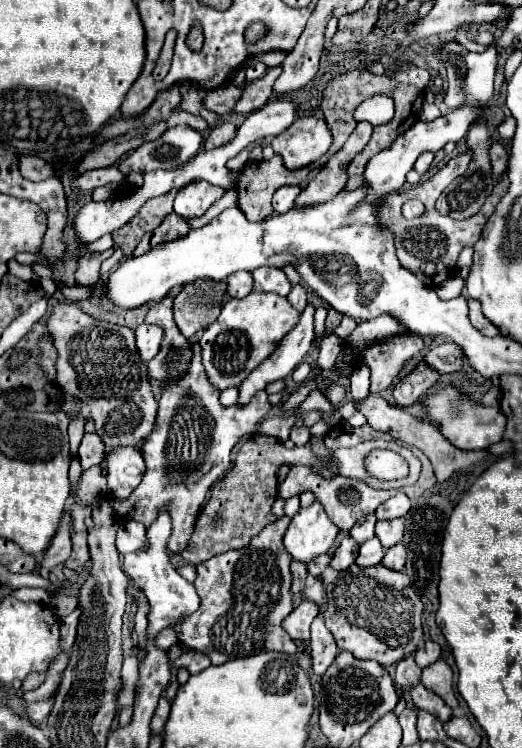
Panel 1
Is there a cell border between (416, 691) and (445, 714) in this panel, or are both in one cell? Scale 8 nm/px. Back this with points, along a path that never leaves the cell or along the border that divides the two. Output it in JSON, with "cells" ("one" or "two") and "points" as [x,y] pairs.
{"cells":"one","points":[[432,702]]}

